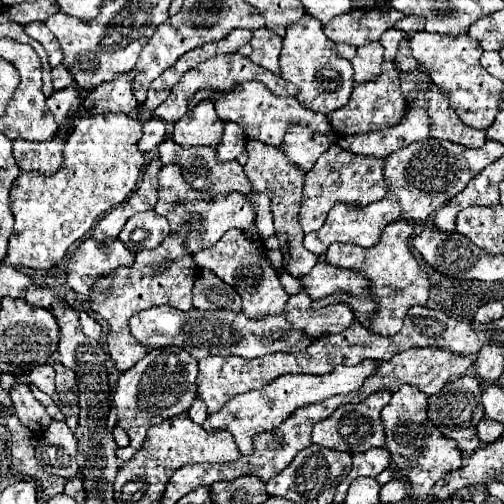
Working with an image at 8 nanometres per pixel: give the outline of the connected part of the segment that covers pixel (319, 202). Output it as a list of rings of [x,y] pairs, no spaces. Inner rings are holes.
[[[334,143],[328,151],[320,155],[316,165],[304,177],[302,209],[300,209],[300,225],[304,233],[320,229],[326,221],[328,209],[336,203],[368,205],[380,201],[380,197],[384,197],[386,193],[386,181],[382,177],[382,171],[384,171],[384,159],[372,161],[372,157],[354,157],[354,153],[348,153],[340,149],[338,143]]]

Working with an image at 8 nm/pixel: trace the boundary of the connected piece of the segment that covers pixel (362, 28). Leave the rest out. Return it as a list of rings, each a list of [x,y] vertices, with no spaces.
[[[392,7],[382,9],[354,9],[350,13],[334,17],[324,25],[324,33],[334,43],[366,45],[378,41],[380,35],[394,27],[404,15]]]

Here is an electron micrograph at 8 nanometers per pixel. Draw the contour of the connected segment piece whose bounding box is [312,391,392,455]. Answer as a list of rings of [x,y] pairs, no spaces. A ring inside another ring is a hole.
[[[380,391],[380,393],[374,393],[372,397],[368,397],[362,403],[342,405],[328,419],[314,425],[312,441],[316,445],[336,449],[336,451],[346,451],[346,453],[352,453],[352,455],[364,453],[372,447],[384,447],[384,425],[382,425],[382,419],[380,419],[380,411],[390,401],[390,397],[392,397],[392,393]]]

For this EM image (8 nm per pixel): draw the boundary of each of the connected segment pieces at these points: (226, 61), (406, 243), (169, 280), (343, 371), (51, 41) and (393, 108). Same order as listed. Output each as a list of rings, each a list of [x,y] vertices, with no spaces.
[[[230,53],[230,55],[216,55],[216,57],[206,59],[204,63],[198,63],[192,71],[184,73],[184,75],[182,75],[182,79],[172,87],[172,91],[170,91],[168,99],[166,99],[160,107],[156,107],[154,117],[156,117],[156,119],[160,119],[160,121],[176,123],[178,119],[182,119],[182,117],[186,115],[188,101],[190,101],[190,97],[192,97],[198,89],[202,89],[202,87],[210,87],[210,89],[222,89],[222,91],[228,91],[228,89],[232,89],[234,85],[244,83],[244,81],[252,81],[252,79],[262,81],[262,83],[264,83],[264,85],[266,85],[266,87],[268,87],[276,97],[296,97],[296,95],[298,95],[296,85],[288,83],[288,81],[282,79],[282,77],[276,77],[274,73],[270,73],[268,70],[264,69],[264,67],[252,65],[252,61],[248,61],[248,57],[242,57],[242,55],[238,55],[238,53]]]
[[[400,219],[400,221],[390,223],[382,231],[382,239],[370,249],[364,249],[360,245],[350,245],[350,243],[332,243],[326,251],[328,263],[360,269],[360,271],[364,271],[366,277],[370,277],[372,293],[378,303],[376,315],[372,319],[372,331],[376,331],[378,335],[398,333],[408,309],[414,305],[426,305],[426,301],[430,297],[430,279],[422,271],[420,263],[416,261],[416,257],[412,255],[412,249],[410,249],[412,235],[414,235],[412,223]]]
[[[168,235],[156,249],[140,251],[134,255],[134,263],[130,267],[116,269],[114,273],[100,277],[96,285],[90,289],[90,309],[98,313],[106,323],[106,347],[112,363],[120,373],[132,369],[150,349],[138,343],[128,329],[128,319],[142,309],[150,309],[156,305],[170,305],[174,309],[188,311],[192,309],[192,279],[196,279],[196,263],[188,253],[184,253],[184,245],[180,245],[180,237]]]
[[[366,359],[366,361],[360,361],[360,365],[354,365],[354,367],[338,365],[328,375],[282,375],[276,381],[262,387],[260,391],[248,391],[244,395],[232,397],[218,413],[208,415],[208,419],[202,423],[202,427],[208,433],[212,433],[212,431],[232,433],[240,453],[250,455],[252,449],[254,449],[254,445],[252,445],[254,435],[264,433],[264,431],[274,431],[276,427],[280,427],[280,423],[286,417],[290,417],[290,413],[294,413],[296,409],[300,409],[304,405],[320,403],[328,397],[334,397],[334,395],[340,395],[340,393],[358,391],[362,387],[362,383],[378,371],[378,367],[380,367],[380,361]]]
[[[37,21],[29,23],[24,27],[24,31],[43,46],[52,67],[56,67],[62,61],[62,50],[45,23]]]
[[[384,61],[380,77],[366,81],[364,85],[358,85],[352,91],[352,97],[346,107],[336,109],[330,115],[330,125],[338,135],[352,135],[352,133],[368,133],[368,131],[378,131],[384,127],[392,127],[400,123],[404,115],[404,97],[400,93],[400,79],[398,71],[394,69],[392,61]]]

